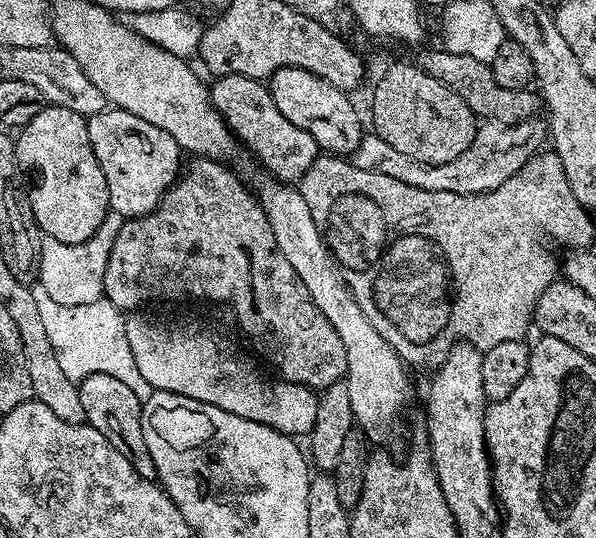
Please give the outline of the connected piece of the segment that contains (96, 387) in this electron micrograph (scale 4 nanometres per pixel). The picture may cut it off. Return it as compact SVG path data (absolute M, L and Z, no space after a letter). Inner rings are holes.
M90 374L78 383L78 388L81 408L85 408L87 417L86 425L97 428L97 432L101 432L101 436L105 436L105 440L109 440L109 444L113 444L113 448L133 464L141 477L154 479L155 464L153 456L149 456L149 448L145 448L143 435L143 402L137 392L133 392L125 380L117 380L117 376L108 374Z

